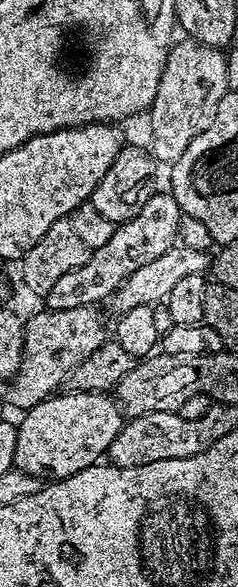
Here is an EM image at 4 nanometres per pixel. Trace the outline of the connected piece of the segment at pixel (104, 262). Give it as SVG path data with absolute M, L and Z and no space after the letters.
M156 191L150 202L146 202L146 206L142 206L142 210L134 214L134 218L116 227L110 242L91 249L85 264L78 266L78 270L70 270L62 278L58 278L57 284L48 291L47 307L54 310L74 310L99 305L99 300L105 301L111 297L113 292L123 286L126 278L134 274L134 270L146 266L146 262L154 262L154 258L173 248L178 240L181 215L178 202L171 191Z

